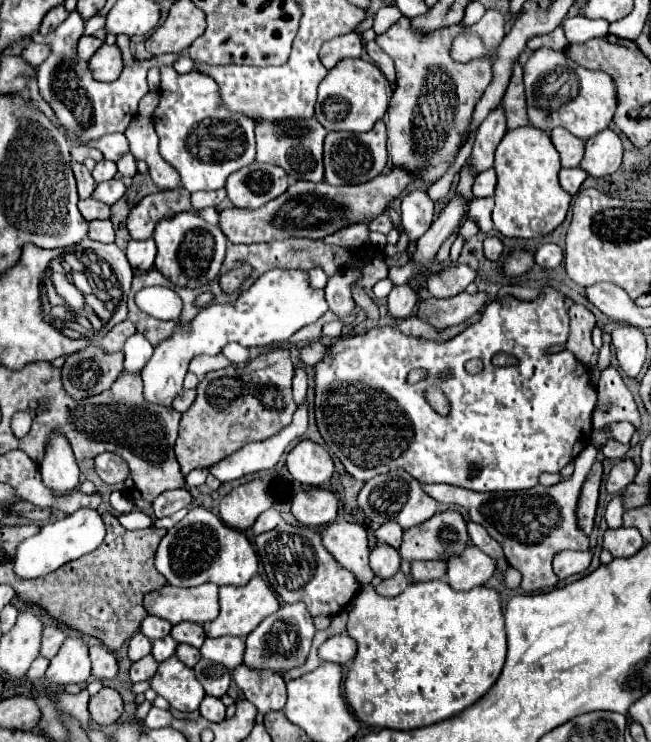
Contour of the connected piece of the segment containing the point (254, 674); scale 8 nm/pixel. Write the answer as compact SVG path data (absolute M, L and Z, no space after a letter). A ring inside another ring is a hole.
M238 665L232 671L236 685L244 691L244 697L256 705L256 709L266 715L270 711L280 711L286 705L286 683L280 673L272 671L250 671Z

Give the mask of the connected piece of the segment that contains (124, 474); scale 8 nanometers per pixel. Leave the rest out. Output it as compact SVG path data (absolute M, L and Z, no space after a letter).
M100 453L96 459L96 473L104 483L122 483L128 479L128 465L116 453Z

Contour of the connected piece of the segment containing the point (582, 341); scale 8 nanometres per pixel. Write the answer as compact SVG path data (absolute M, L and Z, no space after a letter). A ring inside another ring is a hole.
M574 303L570 307L568 349L574 353L574 357L580 363L584 363L590 369L594 369L598 365L598 349L592 345L592 339L590 339L594 325L596 325L594 313L586 305Z

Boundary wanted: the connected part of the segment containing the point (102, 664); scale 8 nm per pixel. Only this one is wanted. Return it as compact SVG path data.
M104 645L90 647L90 659L92 659L92 675L100 681L112 681L118 677L118 661L110 649Z

